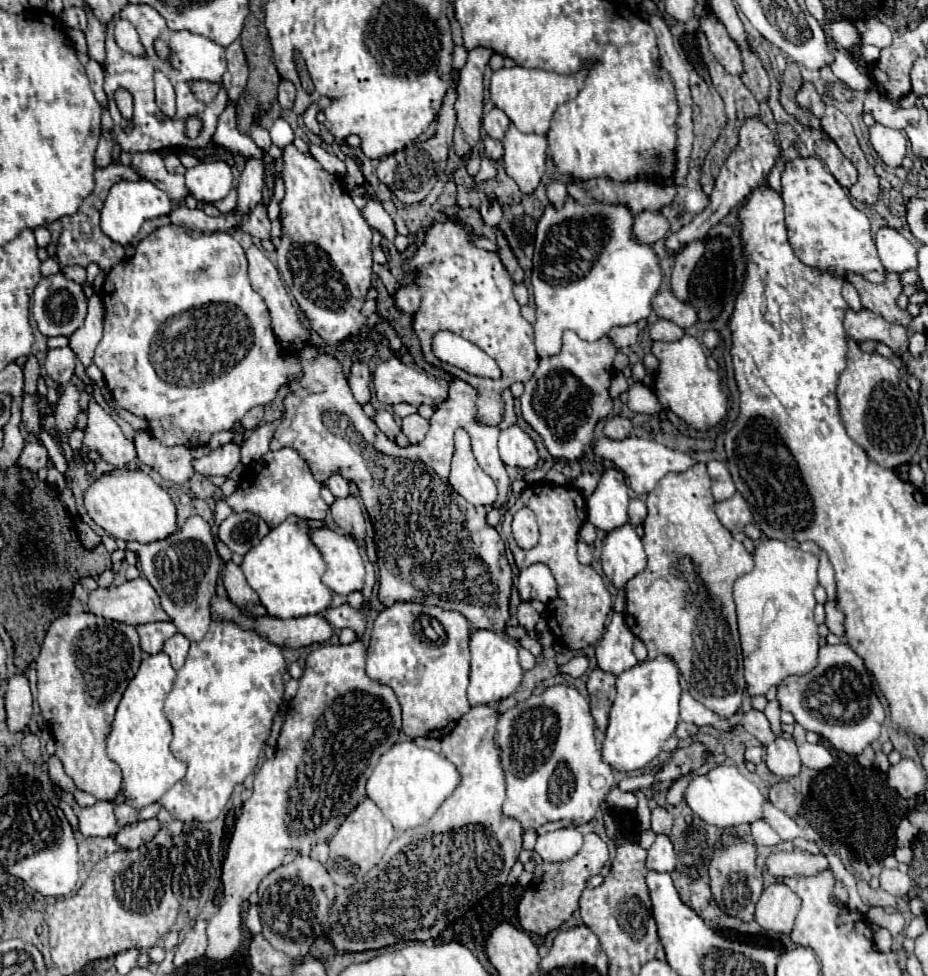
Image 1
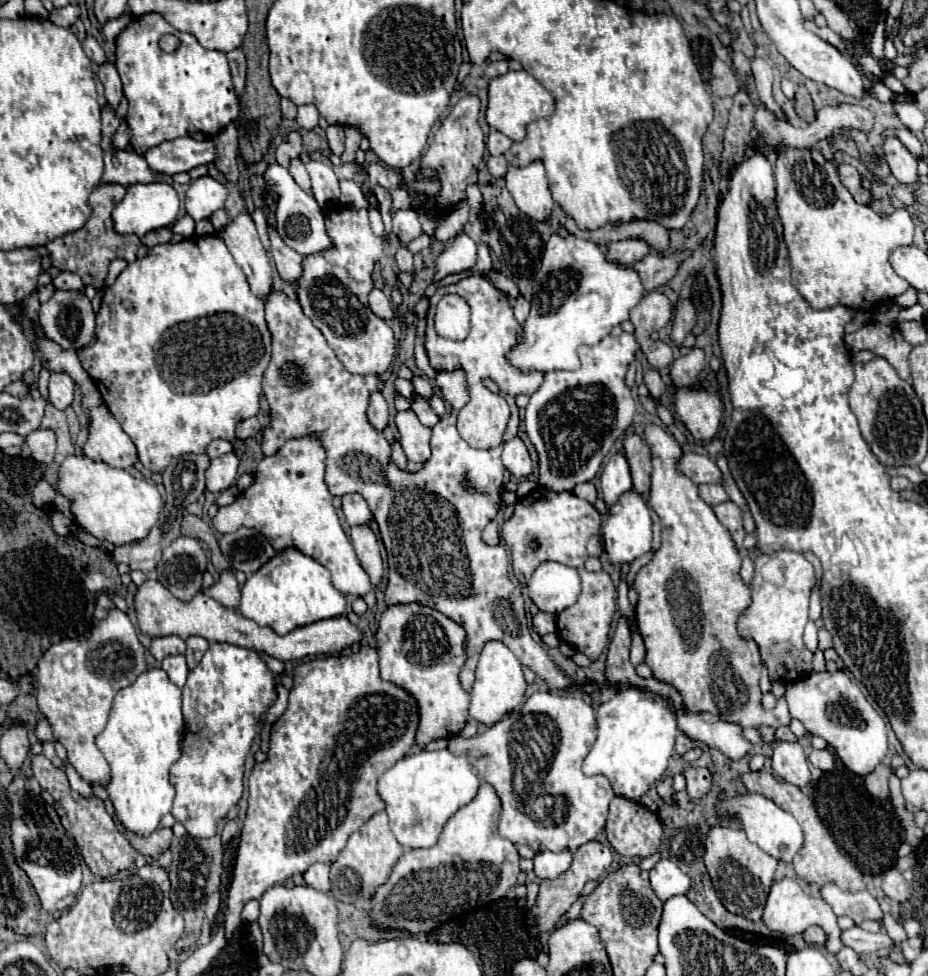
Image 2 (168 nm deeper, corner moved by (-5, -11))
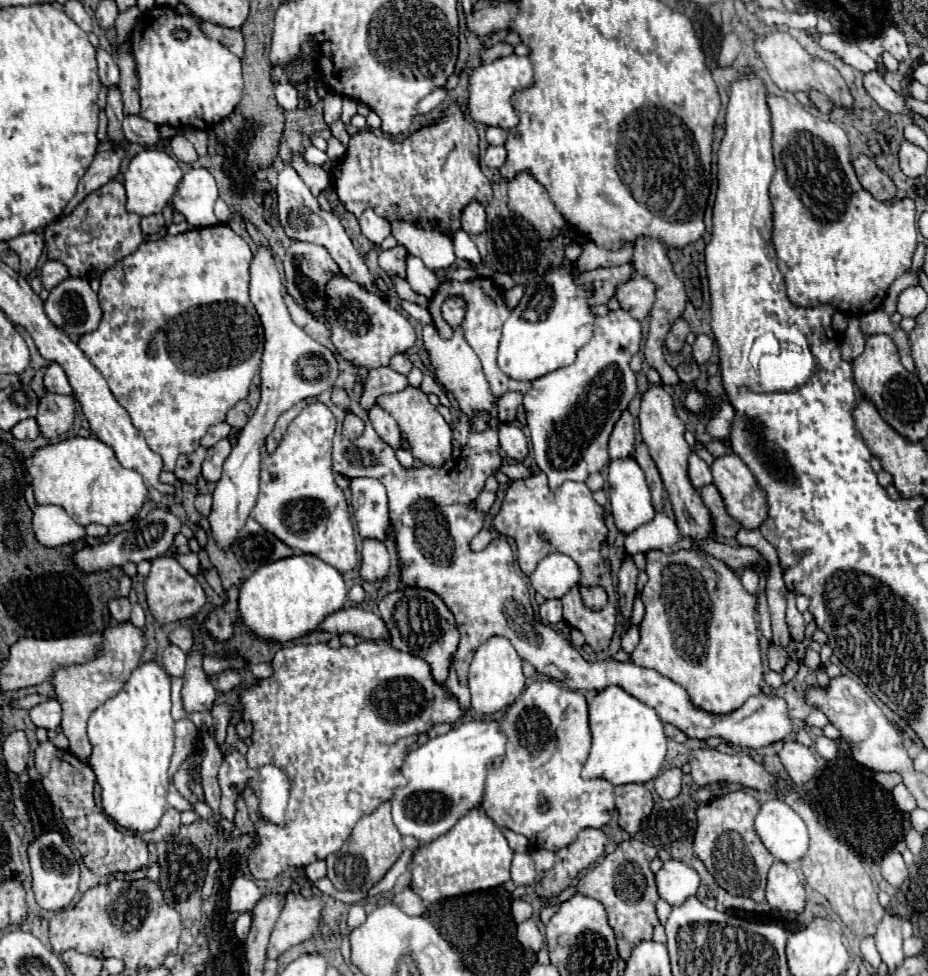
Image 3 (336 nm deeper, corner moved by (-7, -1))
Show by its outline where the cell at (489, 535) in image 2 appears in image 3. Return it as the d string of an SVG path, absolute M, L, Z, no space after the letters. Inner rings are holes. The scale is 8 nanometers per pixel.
M482 528L482 530L472 538L470 548L472 548L472 550L482 550L482 548L486 548L490 542L492 542L492 534L490 534L490 530Z

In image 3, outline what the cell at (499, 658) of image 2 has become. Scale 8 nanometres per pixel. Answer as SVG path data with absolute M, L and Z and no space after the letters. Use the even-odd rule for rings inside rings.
M492 636L488 638L474 654L474 660L470 664L468 674L468 688L472 694L472 708L478 714L494 714L498 710L504 710L510 706L526 686L526 678L522 674L522 658L512 648L510 640L504 636Z

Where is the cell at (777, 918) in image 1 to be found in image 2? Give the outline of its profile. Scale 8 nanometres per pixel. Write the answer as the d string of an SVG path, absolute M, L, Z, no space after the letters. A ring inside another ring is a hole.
M780 878L772 884L770 888L770 894L768 894L768 902L764 906L764 914L762 914L762 920L764 924L774 930L774 932L782 932L782 934L788 934L788 936L794 936L794 934L802 934L808 926L820 926L826 930L828 938L830 938L830 952L836 954L844 944L840 942L840 934L842 930L838 928L836 924L836 916L832 912L832 908L820 900L820 898L814 898L810 894L806 894L800 884L794 880L794 878Z

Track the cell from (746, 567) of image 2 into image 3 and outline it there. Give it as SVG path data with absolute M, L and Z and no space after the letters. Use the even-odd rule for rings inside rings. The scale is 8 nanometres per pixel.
M746 568L744 572L742 572L742 586L750 592L750 594L756 594L756 590L758 590L758 574L752 570L752 568Z

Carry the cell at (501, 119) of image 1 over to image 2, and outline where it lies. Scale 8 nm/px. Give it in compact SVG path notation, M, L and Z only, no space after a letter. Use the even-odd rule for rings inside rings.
M490 130L488 138L486 138L486 148L492 156L502 156L508 148L512 146L512 140L506 138L504 134L500 134L498 130Z

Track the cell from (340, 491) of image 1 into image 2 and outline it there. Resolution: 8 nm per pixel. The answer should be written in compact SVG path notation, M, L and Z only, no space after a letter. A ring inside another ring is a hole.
M346 494L342 498L342 510L350 526L370 526L372 510L360 494Z

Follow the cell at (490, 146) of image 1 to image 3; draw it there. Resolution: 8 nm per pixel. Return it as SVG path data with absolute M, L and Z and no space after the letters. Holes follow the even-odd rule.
M490 146L486 150L486 164L490 168L500 168L506 162L506 148L504 146Z

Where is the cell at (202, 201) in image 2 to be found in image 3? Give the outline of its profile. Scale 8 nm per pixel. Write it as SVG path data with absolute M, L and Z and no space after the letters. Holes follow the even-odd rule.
M192 168L184 174L182 182L178 184L178 190L172 198L174 210L186 216L186 222L194 228L198 226L214 226L218 224L218 218L214 216L214 202L218 200L218 186L214 176L206 168Z

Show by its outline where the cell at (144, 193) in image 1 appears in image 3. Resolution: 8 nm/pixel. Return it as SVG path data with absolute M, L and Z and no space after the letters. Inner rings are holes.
M158 148L142 150L140 154L136 154L132 158L132 162L124 174L128 212L134 212L138 216L160 214L170 204L180 180L182 180L182 170L180 170L176 158L172 158L168 152L158 150Z

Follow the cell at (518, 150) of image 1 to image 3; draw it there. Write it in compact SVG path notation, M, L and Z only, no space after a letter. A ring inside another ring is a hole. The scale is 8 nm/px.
M524 170L508 182L508 196L508 206L518 216L526 218L542 238L550 238L562 232L566 220L550 200L546 188L530 172Z

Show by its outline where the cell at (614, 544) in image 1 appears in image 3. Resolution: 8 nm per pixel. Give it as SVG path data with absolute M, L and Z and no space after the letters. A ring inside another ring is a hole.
M634 458L616 460L608 470L610 504L614 524L620 532L632 534L636 528L648 524L656 514L644 472Z

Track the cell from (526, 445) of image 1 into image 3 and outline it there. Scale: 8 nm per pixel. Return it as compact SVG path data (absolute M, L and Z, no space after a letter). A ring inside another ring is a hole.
M514 424L500 426L500 446L516 462L522 462L528 456L528 442L524 432Z

